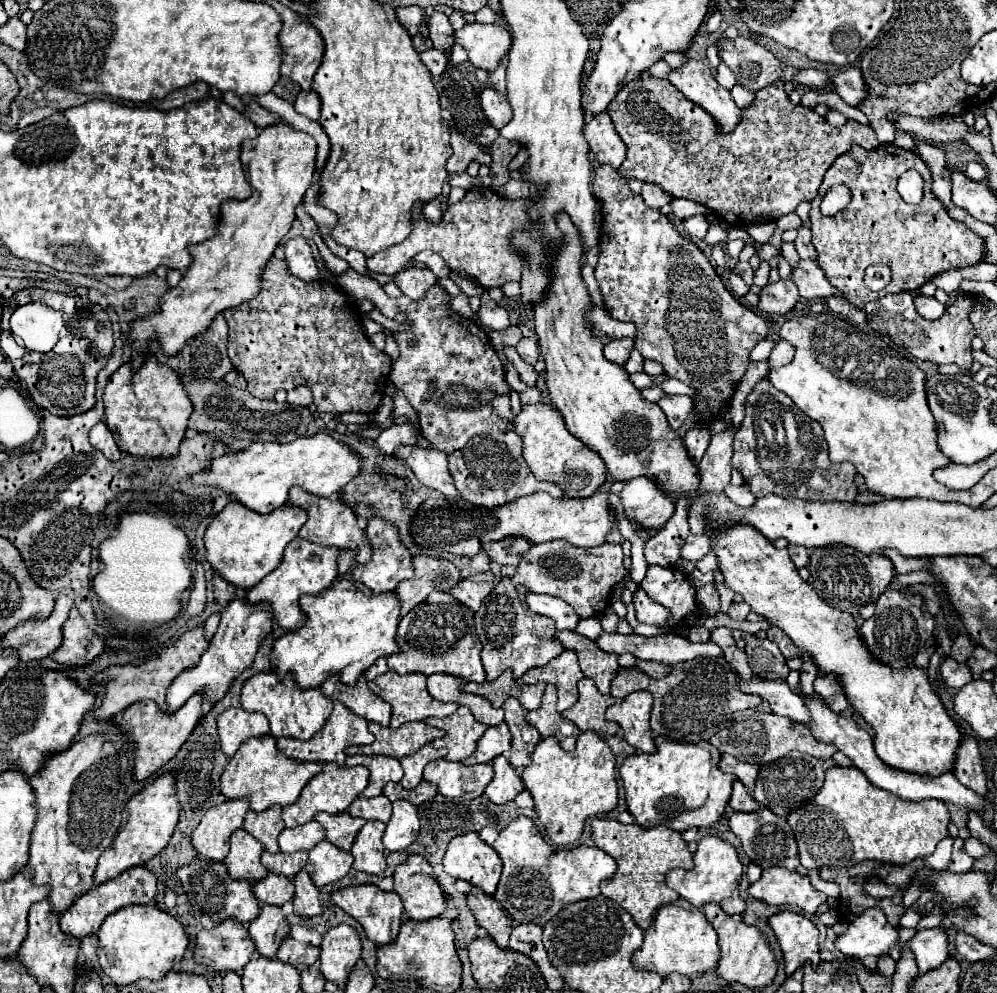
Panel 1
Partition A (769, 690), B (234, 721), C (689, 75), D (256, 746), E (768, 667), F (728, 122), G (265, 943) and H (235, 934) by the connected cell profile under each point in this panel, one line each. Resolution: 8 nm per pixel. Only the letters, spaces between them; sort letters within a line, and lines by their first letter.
A
B
C F
D
E
G
H

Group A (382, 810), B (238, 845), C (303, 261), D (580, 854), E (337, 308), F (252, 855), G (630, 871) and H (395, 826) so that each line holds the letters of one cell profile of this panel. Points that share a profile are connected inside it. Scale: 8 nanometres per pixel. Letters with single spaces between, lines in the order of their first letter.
A
B F
C
D
E
G
H

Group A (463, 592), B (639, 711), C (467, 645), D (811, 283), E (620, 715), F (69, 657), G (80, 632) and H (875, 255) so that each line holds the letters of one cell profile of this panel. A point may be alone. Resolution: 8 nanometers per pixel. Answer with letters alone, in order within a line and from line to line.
A
B E
C
D
F G
H

